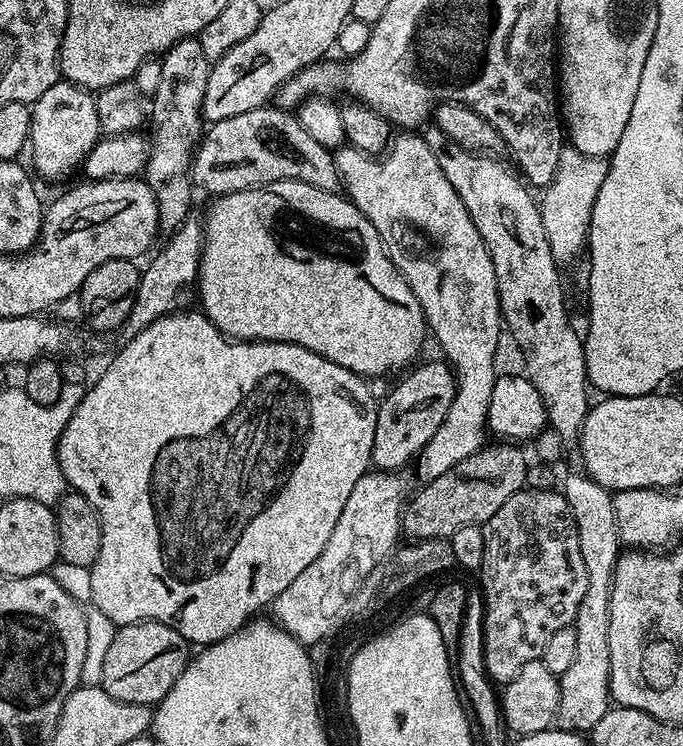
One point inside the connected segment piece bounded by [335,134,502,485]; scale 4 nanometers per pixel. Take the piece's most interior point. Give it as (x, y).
(430, 237)

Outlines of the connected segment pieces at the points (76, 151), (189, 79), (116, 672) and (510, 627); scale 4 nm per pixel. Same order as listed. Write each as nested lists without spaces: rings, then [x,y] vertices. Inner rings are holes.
[[[58,82],[46,90],[31,105],[31,128],[28,139],[32,150],[31,167],[36,167],[37,177],[60,180],[83,165],[90,150],[102,133],[98,126],[98,106],[96,97],[89,89],[79,88],[77,84]]]
[[[187,36],[163,53],[160,60],[162,79],[158,90],[150,97],[150,147],[148,161],[142,173],[158,202],[160,232],[171,234],[189,219],[194,185],[190,175],[192,157],[202,139],[206,124],[202,119],[206,82],[212,73],[212,64],[202,51],[202,42]]]
[[[153,620],[125,624],[117,627],[114,642],[110,642],[106,662],[102,662],[99,687],[118,702],[155,706],[162,698],[166,698],[166,694],[170,694],[189,659],[190,645],[182,638],[182,634],[178,634],[178,630]]]
[[[525,486],[482,527],[486,554],[478,576],[484,594],[484,670],[489,680],[503,686],[510,683],[526,662],[539,660],[546,642],[557,630],[575,621],[578,606],[582,606],[582,598],[586,598],[588,571],[578,546],[578,526],[563,491]]]

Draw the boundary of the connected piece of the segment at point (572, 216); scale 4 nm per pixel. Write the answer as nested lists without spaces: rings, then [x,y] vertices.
[[[571,146],[562,150],[558,170],[538,200],[542,226],[550,242],[552,257],[556,261],[572,260],[579,252],[581,255],[585,251],[588,227],[592,221],[592,207],[598,198],[598,190],[602,190],[602,182],[606,182],[607,173],[608,160],[605,157],[582,154]]]

